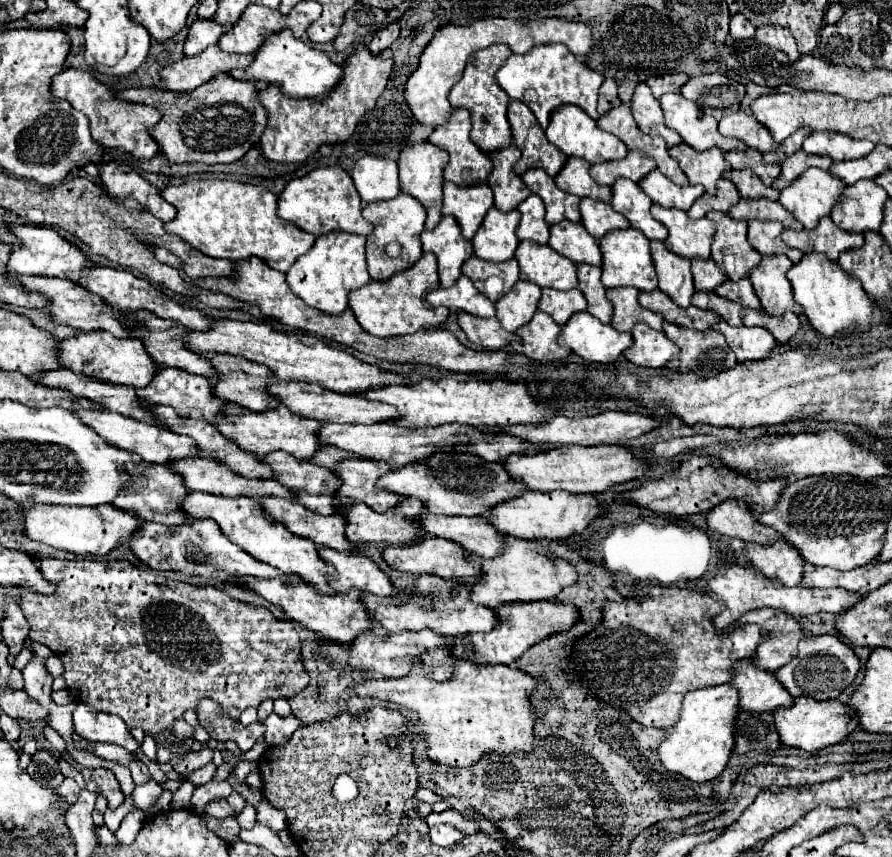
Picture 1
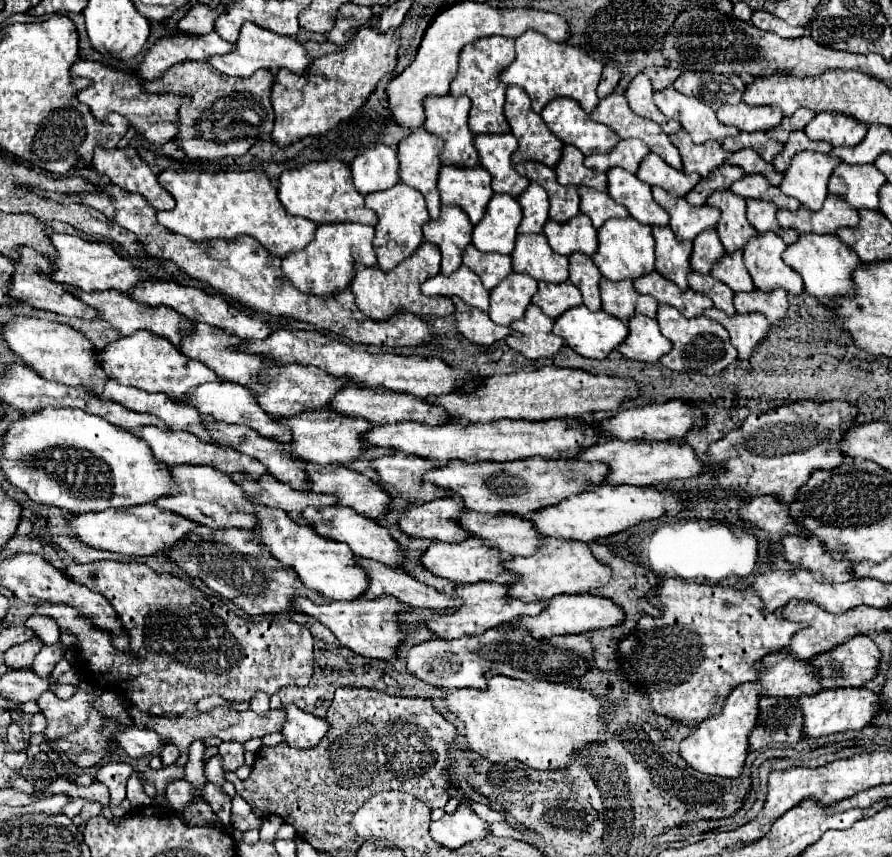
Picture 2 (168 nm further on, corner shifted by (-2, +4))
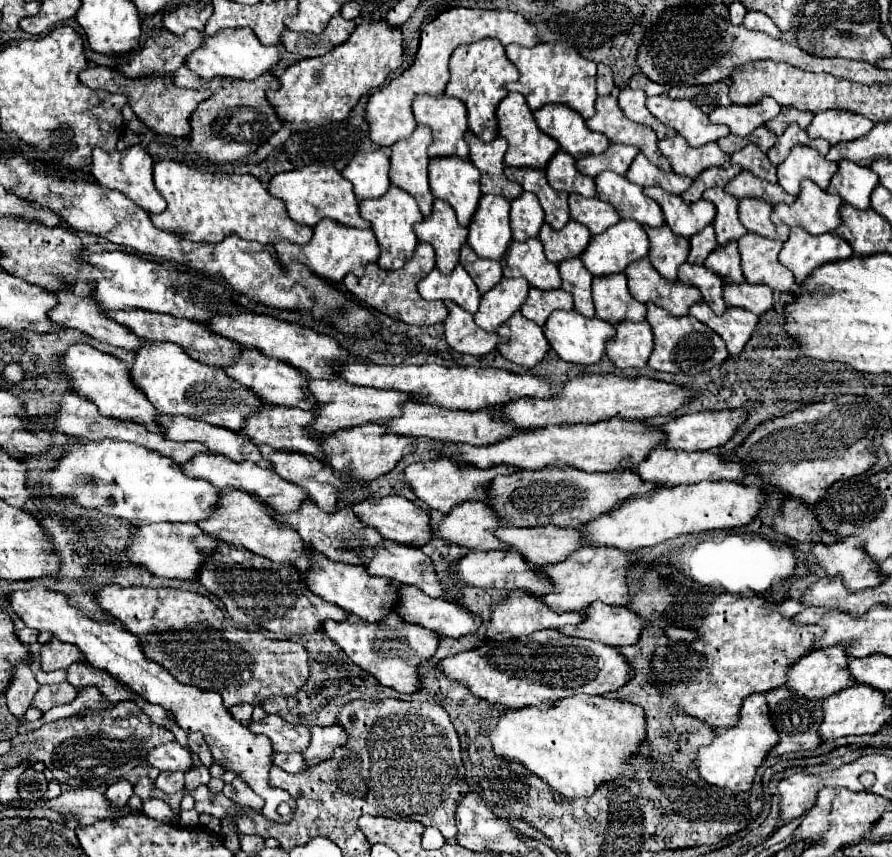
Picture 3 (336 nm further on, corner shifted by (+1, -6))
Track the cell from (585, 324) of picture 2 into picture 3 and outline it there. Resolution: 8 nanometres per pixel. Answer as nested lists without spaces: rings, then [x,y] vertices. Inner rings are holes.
[[[555,310],[555,314],[551,314],[543,326],[545,338],[549,342],[549,346],[557,352],[557,356],[565,362],[573,362],[573,364],[597,364],[601,360],[601,356],[605,354],[605,342],[613,336],[615,328],[607,322],[603,322],[601,318],[585,318],[575,310]]]

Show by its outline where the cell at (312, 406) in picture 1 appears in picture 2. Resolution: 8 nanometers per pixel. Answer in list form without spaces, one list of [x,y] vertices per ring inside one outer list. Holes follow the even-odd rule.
[[[346,384],[344,388],[340,388],[334,394],[330,408],[340,412],[342,416],[364,418],[370,424],[386,424],[386,422],[394,424],[394,422],[402,422],[402,420],[418,420],[418,422],[426,422],[426,424],[450,422],[450,420],[446,420],[442,408],[438,408],[426,400],[418,400],[414,396],[406,396],[406,394],[398,394],[398,392],[370,392],[366,388],[354,388],[354,384]]]

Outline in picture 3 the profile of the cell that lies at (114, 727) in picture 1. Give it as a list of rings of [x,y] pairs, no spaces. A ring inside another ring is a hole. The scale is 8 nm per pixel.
[[[173,740],[151,750],[147,756],[147,762],[159,770],[187,772],[193,766],[193,756],[187,748],[183,748],[179,742]]]

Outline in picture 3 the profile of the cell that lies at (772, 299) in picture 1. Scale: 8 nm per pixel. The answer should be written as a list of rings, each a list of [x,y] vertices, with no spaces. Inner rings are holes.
[[[747,232],[739,238],[739,256],[741,268],[747,282],[763,282],[779,292],[791,292],[795,278],[791,270],[787,270],[779,260],[777,254],[781,250],[781,242],[763,238],[755,232]]]

